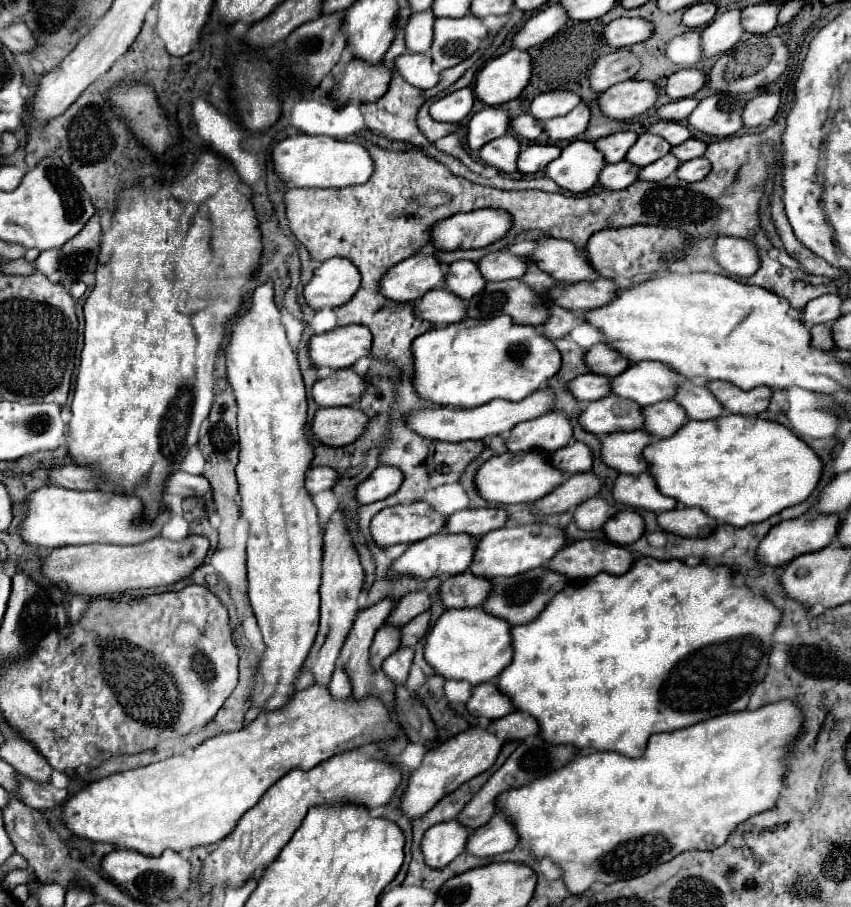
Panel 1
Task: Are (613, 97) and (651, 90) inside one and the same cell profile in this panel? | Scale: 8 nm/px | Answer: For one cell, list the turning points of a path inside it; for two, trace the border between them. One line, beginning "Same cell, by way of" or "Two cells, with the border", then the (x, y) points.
Same cell, by way of (632, 95)

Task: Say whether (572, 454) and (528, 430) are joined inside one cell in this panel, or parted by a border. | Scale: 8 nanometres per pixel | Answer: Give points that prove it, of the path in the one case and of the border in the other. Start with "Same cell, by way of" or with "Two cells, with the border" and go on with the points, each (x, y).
Two cells, with the border (549, 455), (553, 454), (555, 451), (558, 451), (559, 449), (562, 449), (563, 447), (566, 447), (570, 442), (573, 442), (574, 440)

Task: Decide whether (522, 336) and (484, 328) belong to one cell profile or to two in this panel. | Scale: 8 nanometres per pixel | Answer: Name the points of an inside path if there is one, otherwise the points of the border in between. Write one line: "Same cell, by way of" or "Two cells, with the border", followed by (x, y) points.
Same cell, by way of (502, 339)

